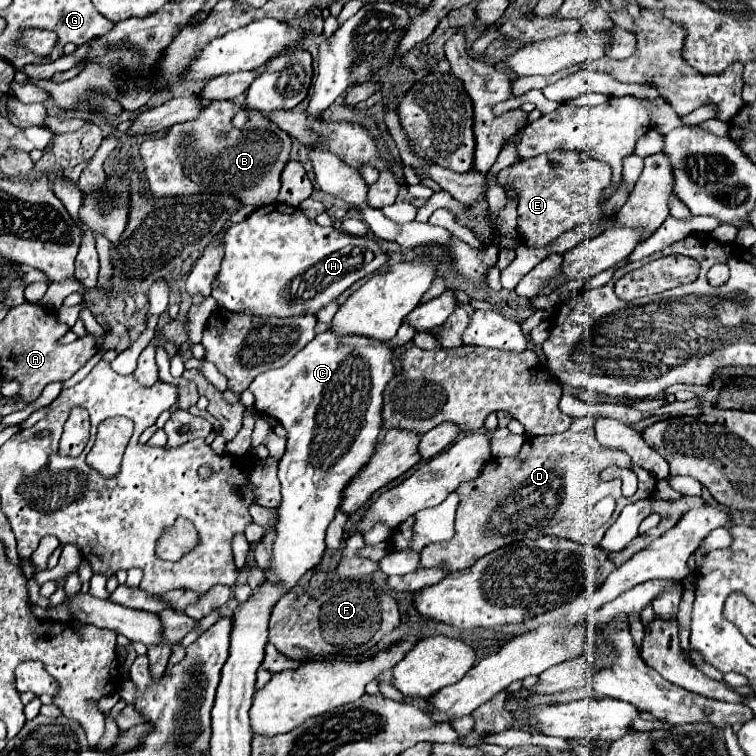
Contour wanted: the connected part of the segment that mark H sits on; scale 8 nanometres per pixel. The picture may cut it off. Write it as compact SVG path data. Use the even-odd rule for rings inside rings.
M271 203L255 209L245 221L231 223L221 233L221 247L225 251L221 269L213 281L213 297L219 307L235 313L247 313L255 317L279 315L315 315L319 309L335 301L355 281L375 273L385 261L385 253L371 237L355 237L335 227L319 227L307 221L301 209L283 203Z

